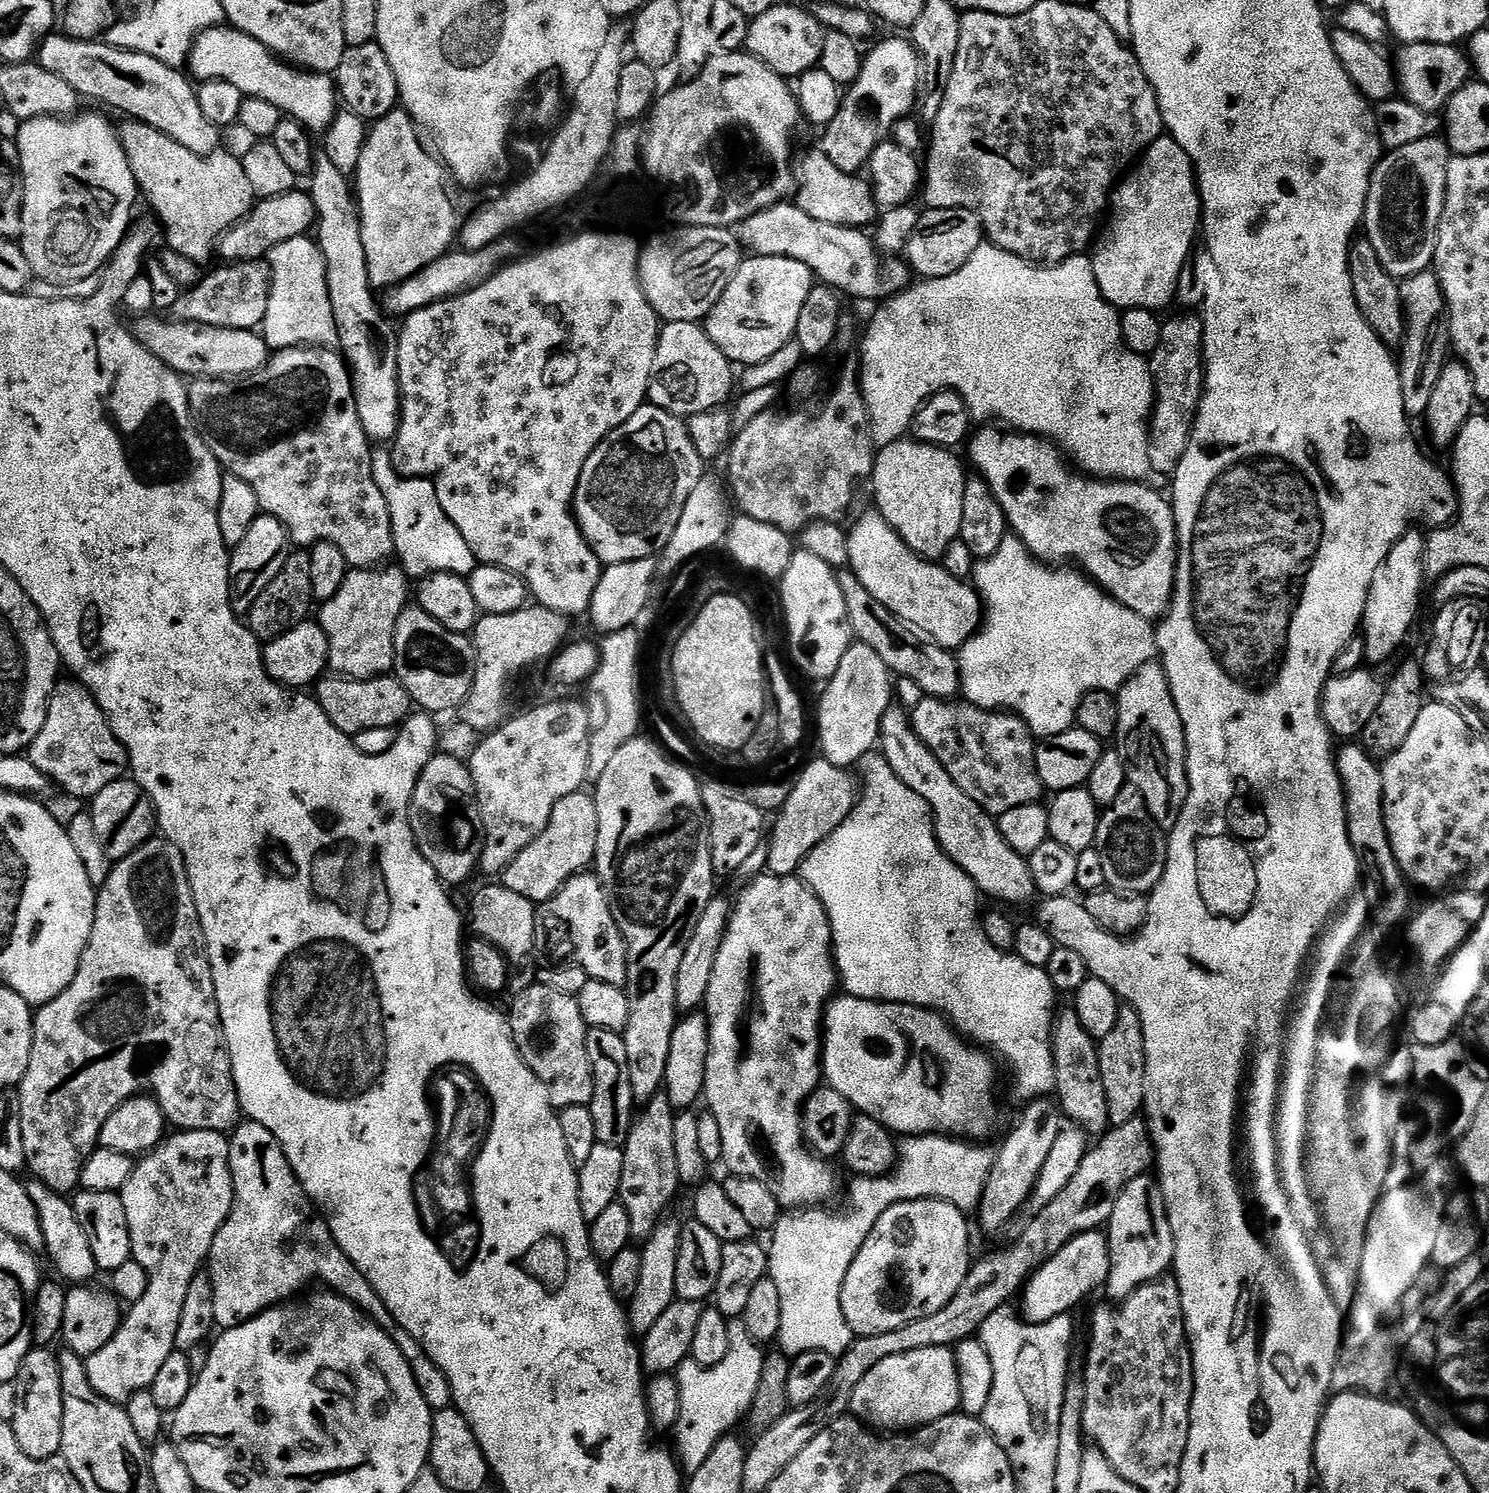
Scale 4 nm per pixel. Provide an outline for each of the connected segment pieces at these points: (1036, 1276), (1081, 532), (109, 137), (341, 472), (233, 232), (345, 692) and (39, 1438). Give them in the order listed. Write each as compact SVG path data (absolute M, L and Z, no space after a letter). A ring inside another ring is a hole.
M1097 1230L1078 1234L1040 1268L1033 1272L1022 1289L1024 1312L1022 1316L1029 1324L1045 1324L1059 1316L1069 1315L1091 1292L1105 1287L1110 1274L1110 1246L1107 1235Z
M999 427L981 428L984 429L967 441L966 449L973 466L980 471L977 472L979 479L988 484L998 506L1004 511L1011 535L1023 542L1032 557L1049 566L1077 560L1084 575L1122 606L1134 610L1134 614L1143 620L1159 621L1172 600L1172 583L1176 577L1176 523L1171 503L1165 497L1163 500L1154 489L1147 488L1147 483L1098 480L1073 470L1060 449L1041 436L1015 430L1009 431L1009 436L1003 436Z
M88 112L77 115L75 118L61 118L58 116L39 116L33 120L23 121L19 125L20 133L14 136L16 149L20 155L20 174L24 178L24 209L22 210L22 226L18 243L20 249L26 254L26 262L30 262L30 270L37 280L49 280L54 284L69 284L78 282L82 278L90 278L97 275L104 265L111 260L112 255L118 250L118 246L124 240L124 235L134 219L132 207L138 200L138 189L136 179L130 170L130 162L124 153L124 147L120 141L120 133L117 125L112 125L104 116L99 116L96 112Z
M305 346L302 348L281 348L273 351L268 357L267 364L257 372L243 378L229 378L226 380L209 380L196 378L188 384L188 405L192 411L192 419L196 421L196 428L204 437L206 446L214 454L225 473L242 478L254 490L260 503L263 515L278 518L282 526L286 526L288 539L296 546L311 546L322 542L330 542L342 550L346 562L353 569L378 568L393 559L396 547L394 534L390 522L390 506L386 506L386 498L382 498L382 490L378 490L378 482L374 482L372 469L373 445L370 443L366 430L362 430L362 418L358 418L356 395L352 389L352 374L343 355L328 346Z
M293 190L277 196L266 196L253 203L247 216L236 223L229 232L220 238L218 256L224 262L243 262L245 260L263 261L274 246L290 242L299 236L309 235L316 223L316 207L307 191Z
M332 674L315 685L314 699L322 706L322 710L326 710L326 718L330 718L338 730L353 738L362 730L403 725L414 708L410 694L392 674L375 676L372 680L350 680Z
M36 1346L26 1354L14 1381L18 1390L18 1406L10 1422L14 1438L18 1438L18 1446L22 1446L30 1458L39 1460L60 1455L62 1446L62 1374L57 1353L48 1348L51 1347Z

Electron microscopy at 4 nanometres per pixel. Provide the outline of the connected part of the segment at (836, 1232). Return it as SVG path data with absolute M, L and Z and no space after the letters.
M943 1134L901 1139L896 1166L887 1176L857 1176L851 1181L853 1184L848 1188L848 1209L845 1212L827 1212L827 1207L817 1206L781 1215L770 1232L772 1245L769 1243L766 1248L768 1276L774 1286L778 1286L778 1294L782 1298L779 1351L792 1358L803 1352L825 1352L837 1358L843 1356L844 1351L852 1345L854 1333L842 1314L842 1286L858 1250L862 1250L862 1242L866 1242L870 1230L874 1230L874 1222L878 1222L878 1218L882 1218L890 1206L902 1200L945 1200L965 1214L971 1213L971 1208L972 1211L979 1209L994 1156L991 1151L988 1153L976 1144Z

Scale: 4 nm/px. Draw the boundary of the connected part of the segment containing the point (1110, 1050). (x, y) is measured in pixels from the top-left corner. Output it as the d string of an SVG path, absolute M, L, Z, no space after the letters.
M1121 1007L1118 1022L1106 1038L1098 1041L1100 1049L1100 1077L1106 1090L1108 1123L1118 1125L1139 1117L1144 1107L1144 1039L1142 1022L1133 1008Z

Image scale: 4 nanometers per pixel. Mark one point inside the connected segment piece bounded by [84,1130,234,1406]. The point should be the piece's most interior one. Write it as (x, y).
(177, 1199)

